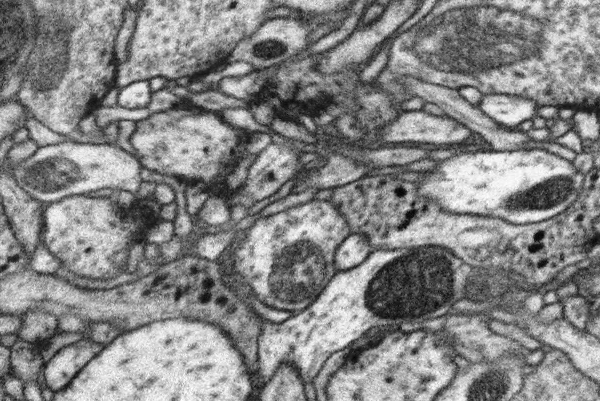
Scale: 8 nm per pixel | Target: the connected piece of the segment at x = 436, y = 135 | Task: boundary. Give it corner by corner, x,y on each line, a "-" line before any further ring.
402,111
401,115
388,126
380,130
378,139
383,142
398,143
410,141
410,143
428,143
435,146
462,144
462,142
470,137
472,133
464,124
458,123
457,120
450,117
436,117
426,114
424,111

